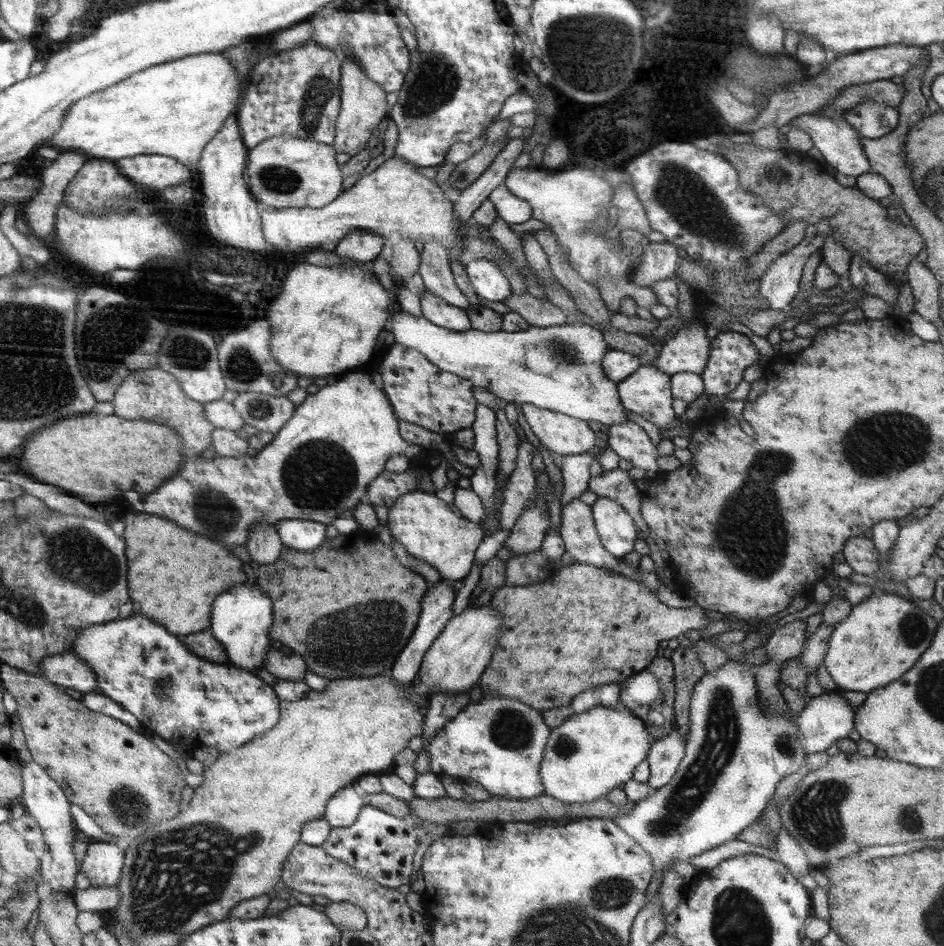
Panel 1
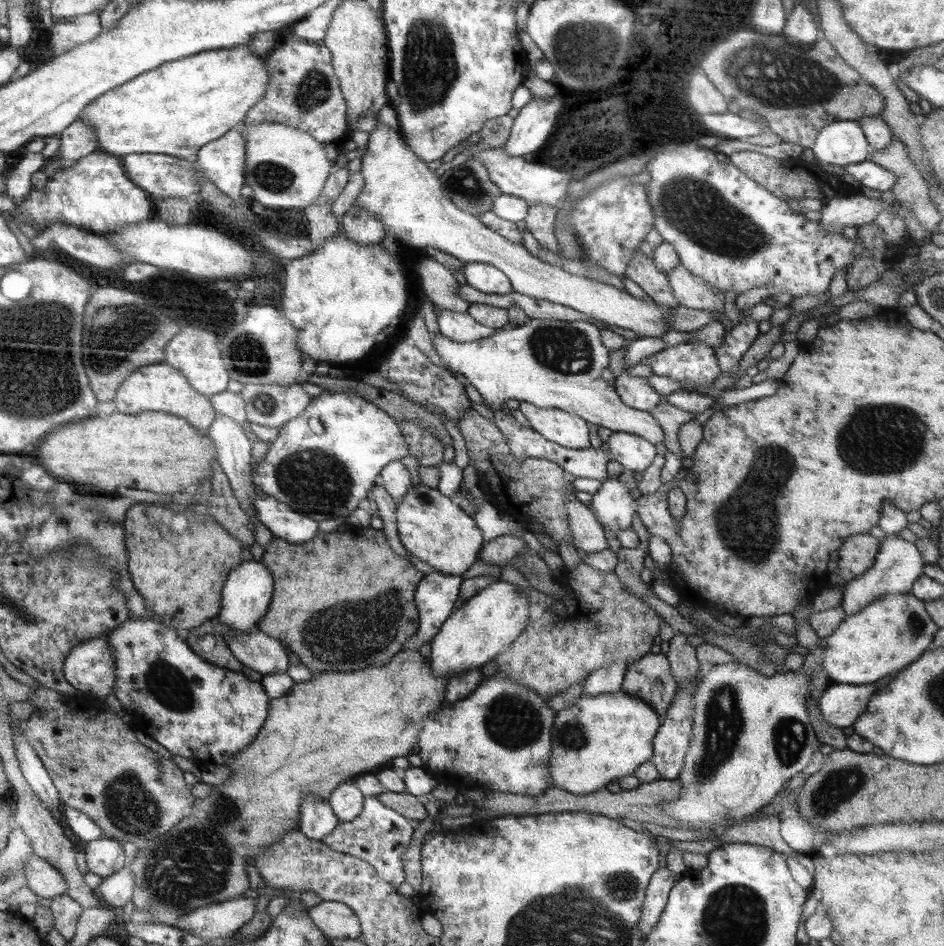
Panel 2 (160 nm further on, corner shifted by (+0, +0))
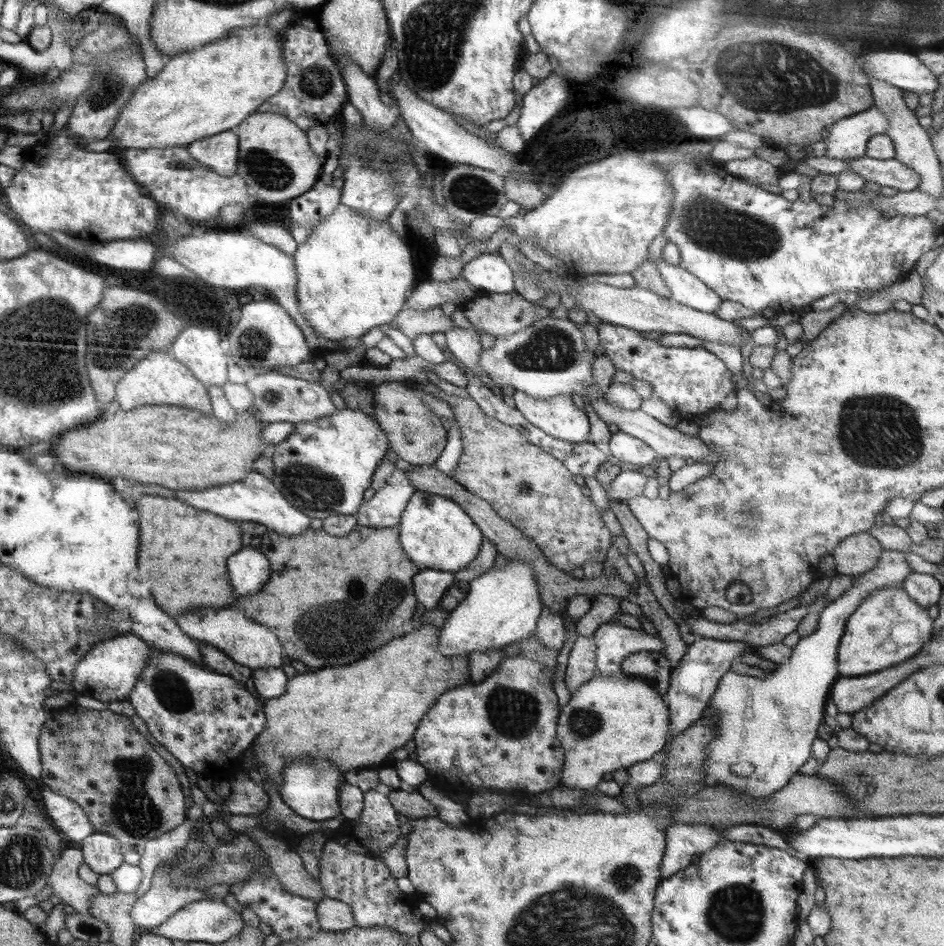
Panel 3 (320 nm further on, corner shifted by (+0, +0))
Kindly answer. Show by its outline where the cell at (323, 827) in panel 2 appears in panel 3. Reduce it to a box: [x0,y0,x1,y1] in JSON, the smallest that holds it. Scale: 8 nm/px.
[279,759,345,823]

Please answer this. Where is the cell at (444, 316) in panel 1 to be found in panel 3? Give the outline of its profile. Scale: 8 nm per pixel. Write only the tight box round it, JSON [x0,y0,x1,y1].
[444,326,484,375]

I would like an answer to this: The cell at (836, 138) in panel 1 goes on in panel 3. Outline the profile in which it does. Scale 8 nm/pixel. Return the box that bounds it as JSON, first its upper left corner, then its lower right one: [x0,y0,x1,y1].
[824,102,889,160]

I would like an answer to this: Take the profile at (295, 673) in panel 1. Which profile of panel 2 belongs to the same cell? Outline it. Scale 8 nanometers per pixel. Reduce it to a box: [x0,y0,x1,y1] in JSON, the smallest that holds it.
[210,618,288,675]

